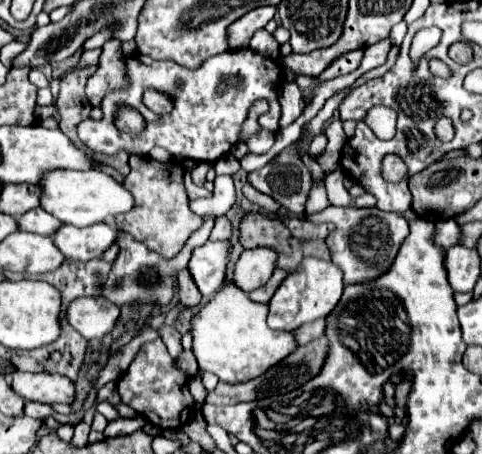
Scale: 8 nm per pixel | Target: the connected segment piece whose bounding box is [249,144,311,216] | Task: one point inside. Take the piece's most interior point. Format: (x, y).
(285, 178)

